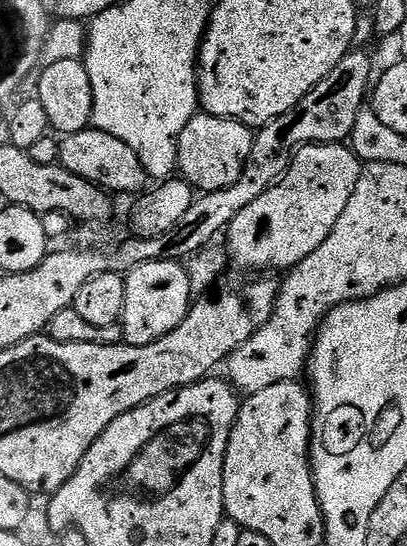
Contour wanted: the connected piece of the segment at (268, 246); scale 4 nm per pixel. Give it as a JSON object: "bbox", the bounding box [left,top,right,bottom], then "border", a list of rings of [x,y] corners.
{"bbox":[227,143,363,273],"border":[[[344,143],[307,144],[303,148],[298,148],[284,176],[263,194],[259,194],[259,198],[255,198],[255,202],[251,202],[251,206],[246,206],[244,210],[239,210],[239,214],[235,214],[235,218],[229,223],[227,229],[227,237],[229,236],[227,238],[228,259],[234,265],[237,263],[241,268],[257,268],[253,270],[268,270],[270,273],[277,272],[280,268],[285,268],[284,270],[296,268],[299,262],[303,262],[303,258],[315,254],[315,250],[319,250],[319,246],[323,246],[323,242],[327,242],[327,234],[331,234],[331,230],[335,230],[335,222],[339,222],[339,217],[343,215],[343,210],[347,210],[347,202],[351,202],[351,194],[355,194],[355,182],[359,182],[362,167],[363,163],[361,160]]]}

